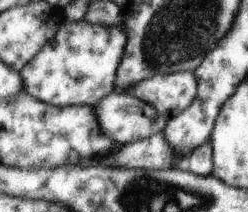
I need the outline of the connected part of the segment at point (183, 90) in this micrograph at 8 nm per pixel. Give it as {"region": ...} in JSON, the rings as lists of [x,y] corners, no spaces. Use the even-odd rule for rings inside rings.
{"region":[[[194,71],[156,74],[132,84],[126,93],[150,104],[169,121],[194,102],[198,94],[198,82]]]}

